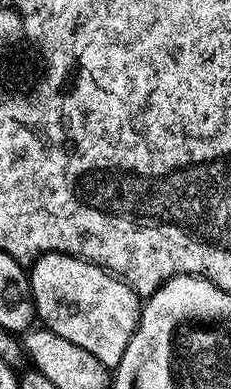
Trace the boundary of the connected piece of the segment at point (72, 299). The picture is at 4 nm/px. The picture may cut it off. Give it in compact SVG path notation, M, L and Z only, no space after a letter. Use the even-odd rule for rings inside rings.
M50 251L34 260L30 274L39 279L30 289L30 298L39 295L35 306L36 316L51 311L51 324L46 328L66 341L88 350L108 369L118 367L125 349L139 324L140 296L136 295L122 279L71 255ZM47 279L67 279L67 283L47 283Z

